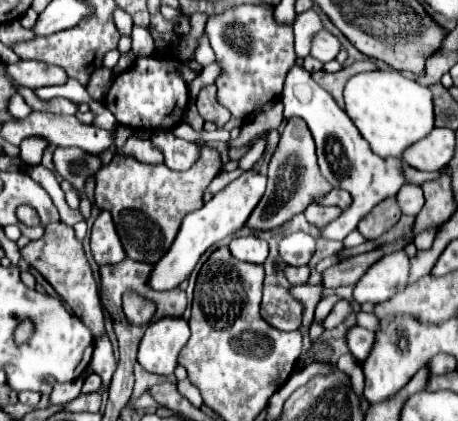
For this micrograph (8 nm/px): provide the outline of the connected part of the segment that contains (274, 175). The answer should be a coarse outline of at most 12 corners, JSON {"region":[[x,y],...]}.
{"region":[[288,119],[246,225],[276,229],[330,193],[308,125]]}

